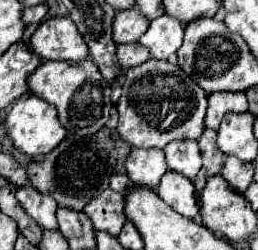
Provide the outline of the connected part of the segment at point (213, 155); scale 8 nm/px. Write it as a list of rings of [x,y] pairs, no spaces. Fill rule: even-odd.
[[[205,129],[201,139],[199,139],[199,147],[201,147],[201,155],[203,155],[203,167],[197,173],[197,177],[193,179],[193,185],[195,185],[197,193],[201,193],[201,189],[205,185],[205,179],[217,175],[221,171],[223,163],[225,163],[225,155],[217,149],[215,139],[217,139],[217,133],[213,129]]]

